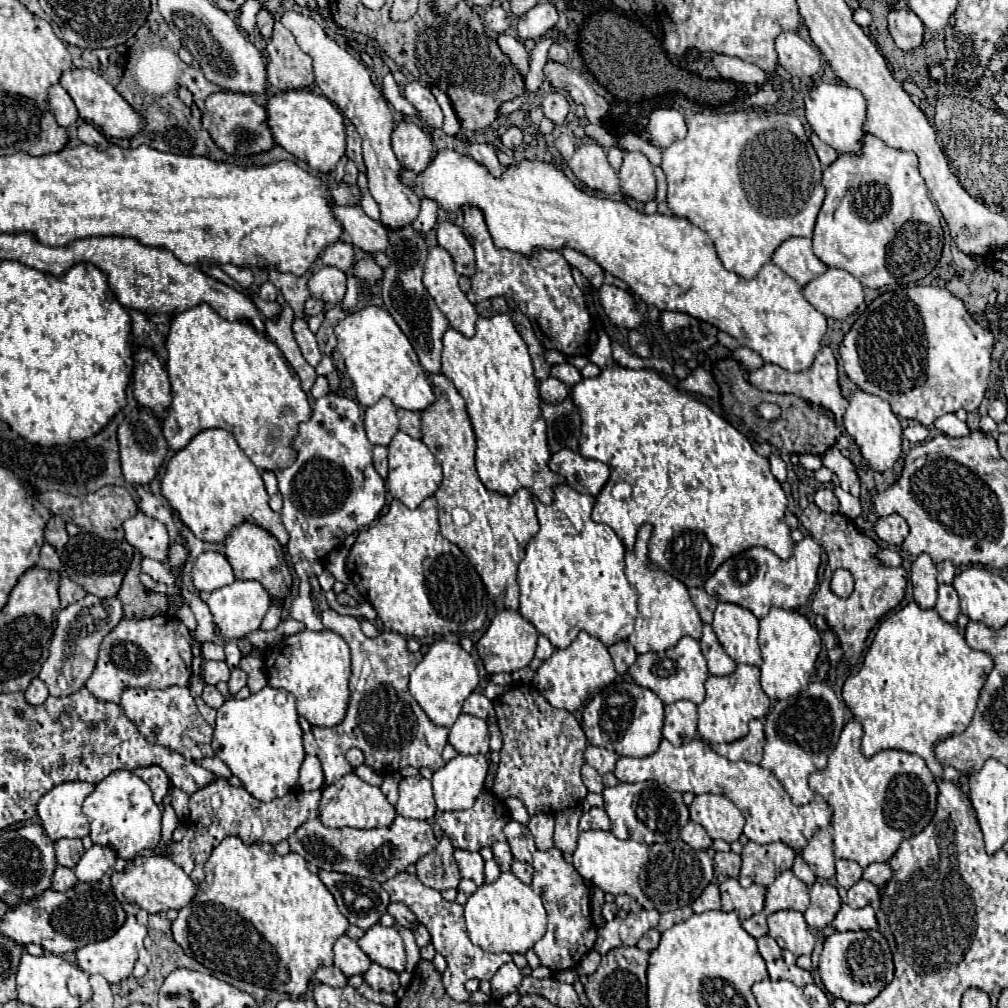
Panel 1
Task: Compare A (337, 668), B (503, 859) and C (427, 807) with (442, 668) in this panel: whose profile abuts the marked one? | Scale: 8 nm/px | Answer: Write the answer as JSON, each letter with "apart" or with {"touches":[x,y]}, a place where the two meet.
{"A":"apart","B":"apart","C":"apart"}

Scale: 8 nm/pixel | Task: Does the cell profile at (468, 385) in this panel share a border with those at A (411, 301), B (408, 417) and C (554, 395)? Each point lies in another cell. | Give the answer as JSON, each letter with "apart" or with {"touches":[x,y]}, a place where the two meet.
{"A":{"touches":[442,349]},"B":"apart","C":{"touches":[538,391]}}

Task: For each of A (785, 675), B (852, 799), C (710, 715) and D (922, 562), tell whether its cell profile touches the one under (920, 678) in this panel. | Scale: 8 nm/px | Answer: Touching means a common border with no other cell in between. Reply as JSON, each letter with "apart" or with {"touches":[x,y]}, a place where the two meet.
{"A":"apart","B":{"touches":[893,749]},"C":"apart","D":{"touches":[922,607]}}

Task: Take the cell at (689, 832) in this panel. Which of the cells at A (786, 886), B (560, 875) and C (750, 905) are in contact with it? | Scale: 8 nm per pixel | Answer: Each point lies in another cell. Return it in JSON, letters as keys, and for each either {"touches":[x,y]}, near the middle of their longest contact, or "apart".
{"A":"apart","B":"apart","C":"apart"}

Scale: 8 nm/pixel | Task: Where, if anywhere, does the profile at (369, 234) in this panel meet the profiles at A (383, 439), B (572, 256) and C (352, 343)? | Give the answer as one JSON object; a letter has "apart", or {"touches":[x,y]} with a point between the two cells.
{"A":"apart","B":"apart","C":"apart"}

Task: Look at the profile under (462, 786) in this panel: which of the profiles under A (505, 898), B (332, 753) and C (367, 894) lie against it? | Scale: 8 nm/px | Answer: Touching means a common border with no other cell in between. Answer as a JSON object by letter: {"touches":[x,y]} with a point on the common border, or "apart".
{"A":"apart","B":{"touches":[440,767]},"C":"apart"}

